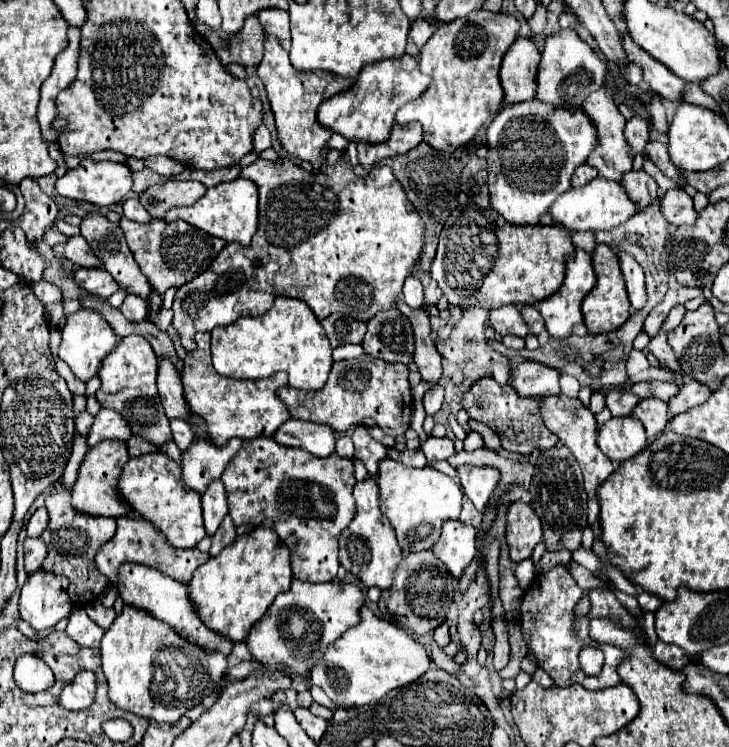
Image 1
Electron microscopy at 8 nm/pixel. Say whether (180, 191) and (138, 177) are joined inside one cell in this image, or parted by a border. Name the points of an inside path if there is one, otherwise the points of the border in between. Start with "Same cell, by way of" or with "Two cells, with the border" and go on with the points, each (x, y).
Two cells, with the border (137, 196), (141, 194), (141, 192), (147, 190), (149, 186), (161, 185), (167, 183), (168, 181), (171, 181), (173, 178)

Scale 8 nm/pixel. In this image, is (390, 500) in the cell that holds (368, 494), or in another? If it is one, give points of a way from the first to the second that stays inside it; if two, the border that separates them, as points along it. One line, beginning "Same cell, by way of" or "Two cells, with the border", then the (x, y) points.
Two cells, with the border (377, 480), (378, 489), (380, 490), (381, 512), (389, 519), (390, 525), (393, 526), (399, 546), (404, 553)

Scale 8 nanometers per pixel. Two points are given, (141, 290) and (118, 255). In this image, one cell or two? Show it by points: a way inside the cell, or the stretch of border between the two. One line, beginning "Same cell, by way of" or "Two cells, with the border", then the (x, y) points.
Same cell, by way of (129, 273)

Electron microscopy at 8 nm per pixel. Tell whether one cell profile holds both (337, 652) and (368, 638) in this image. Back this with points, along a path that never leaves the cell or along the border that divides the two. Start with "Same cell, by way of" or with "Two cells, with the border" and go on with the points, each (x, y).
Same cell, by way of (352, 650)

